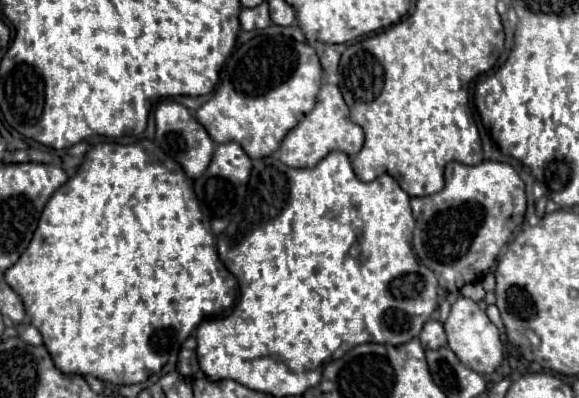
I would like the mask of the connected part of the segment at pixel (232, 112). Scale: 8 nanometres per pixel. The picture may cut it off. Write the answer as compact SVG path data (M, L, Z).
M258 33L234 49L220 71L220 85L196 111L196 119L214 143L242 143L250 159L266 157L274 153L284 135L312 111L320 85L322 67L310 45L284 35Z

